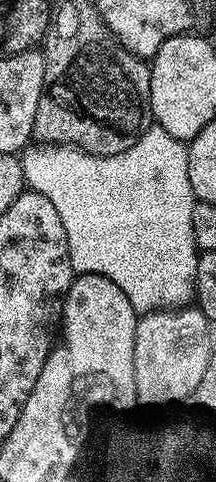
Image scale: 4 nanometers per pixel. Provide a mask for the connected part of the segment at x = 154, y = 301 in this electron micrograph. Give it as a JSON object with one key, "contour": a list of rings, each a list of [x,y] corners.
{"contour":[[[152,126],[141,134],[136,144],[112,156],[91,156],[79,148],[42,142],[28,147],[21,156],[26,187],[45,194],[61,217],[74,271],[101,274],[117,282],[139,314],[190,305],[195,294],[200,253],[193,242],[193,206],[196,199],[189,186],[187,149],[184,141]]]}

